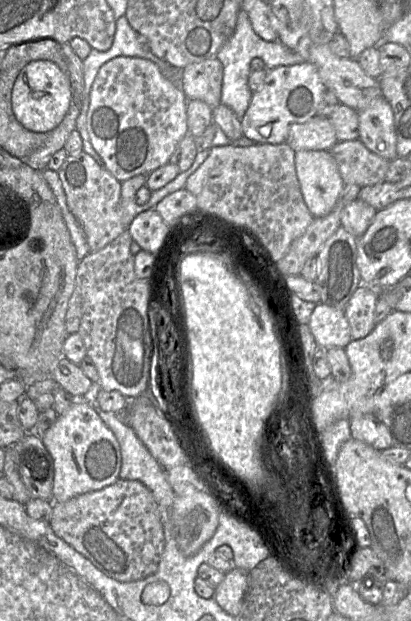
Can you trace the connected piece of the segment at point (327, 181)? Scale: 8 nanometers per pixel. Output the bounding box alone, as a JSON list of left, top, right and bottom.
[295,151,345,217]

